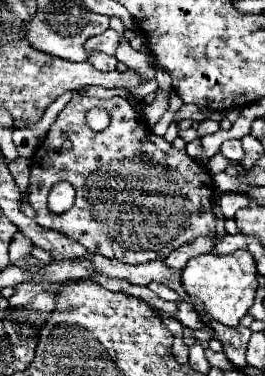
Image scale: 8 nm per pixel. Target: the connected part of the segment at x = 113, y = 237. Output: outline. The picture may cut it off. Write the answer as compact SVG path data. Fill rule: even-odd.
M74 95L62 113L64 119L54 121L50 135L46 135L32 157L28 197L36 211L34 221L42 229L62 231L66 237L84 245L92 255L134 265L166 259L176 247L200 235L214 235L214 187L206 165L190 158L185 150L171 146L170 151L164 153L154 143L146 141L150 129L146 129L140 113L132 109L128 99ZM92 107L106 107L110 111L110 127L102 133L86 125L86 113ZM54 135L60 135L58 139L62 141L70 139L72 149L54 145ZM60 181L68 181L76 189L76 201L70 211L58 215L48 209L46 195L52 185ZM152 193L162 197L152 197Z

